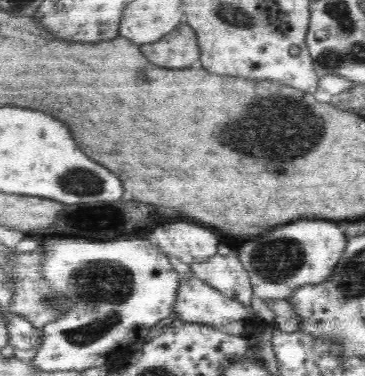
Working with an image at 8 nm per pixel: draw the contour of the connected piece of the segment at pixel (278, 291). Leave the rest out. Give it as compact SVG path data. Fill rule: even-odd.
M298 220L290 226L280 226L252 242L246 242L238 250L238 258L244 269L248 272L253 293L260 299L287 300L290 299L297 289L303 285L323 284L330 279L336 269L338 260L342 258L346 248L348 236L340 232L340 226L336 222L328 220Z

